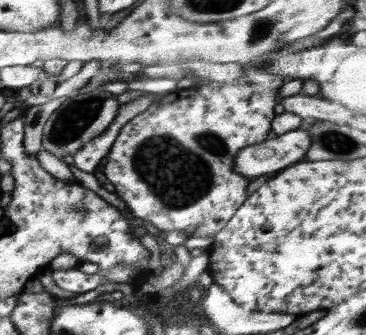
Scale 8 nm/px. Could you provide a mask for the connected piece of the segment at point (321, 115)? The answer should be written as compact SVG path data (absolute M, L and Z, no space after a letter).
M278 90L277 99L283 104L285 111L301 116L302 118L309 116L309 118L316 118L318 121L339 122L339 124L341 124L341 104L335 104L334 101L324 99L323 97L316 98L315 95L305 95L302 92L279 98Z

